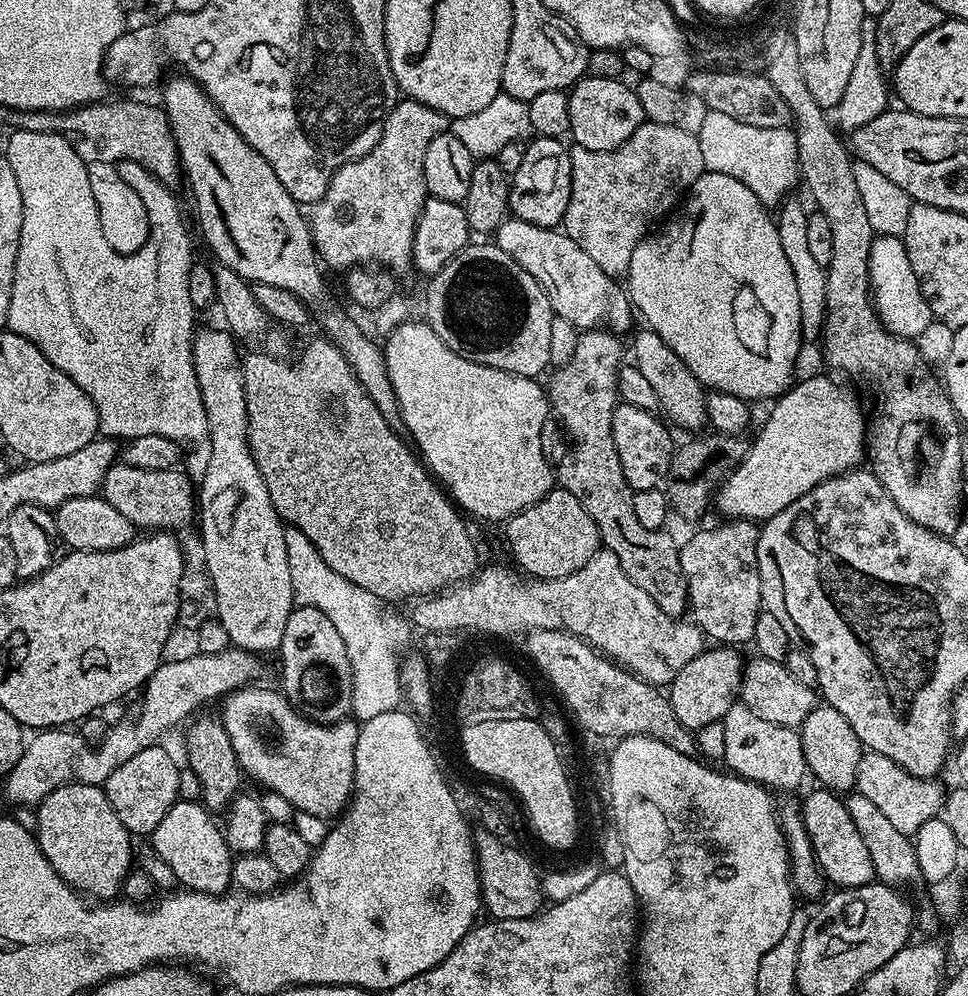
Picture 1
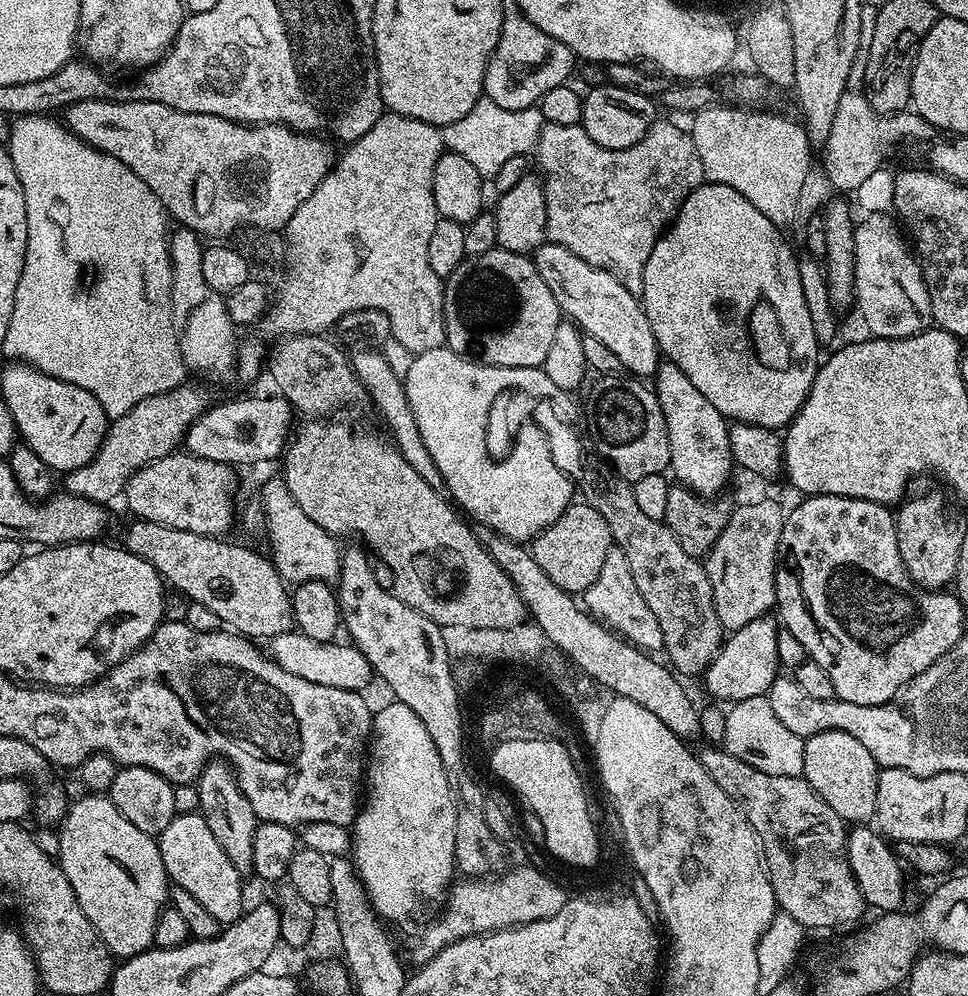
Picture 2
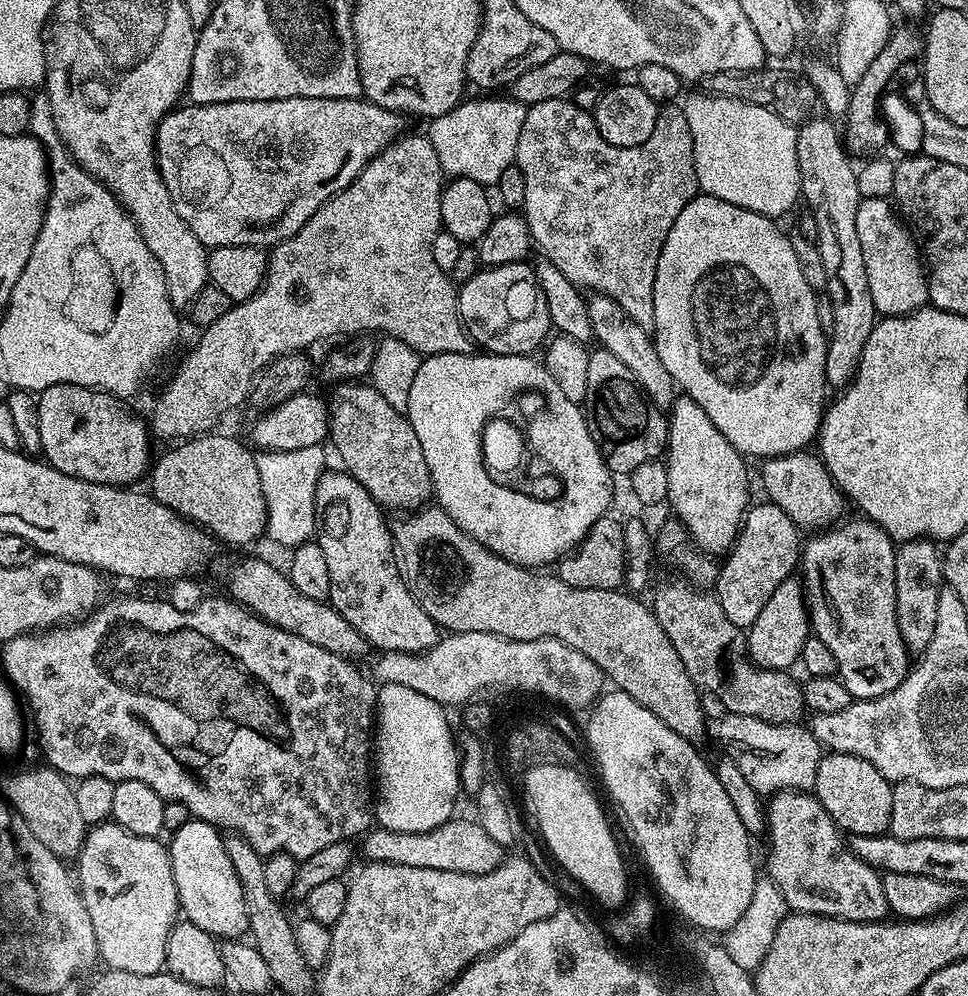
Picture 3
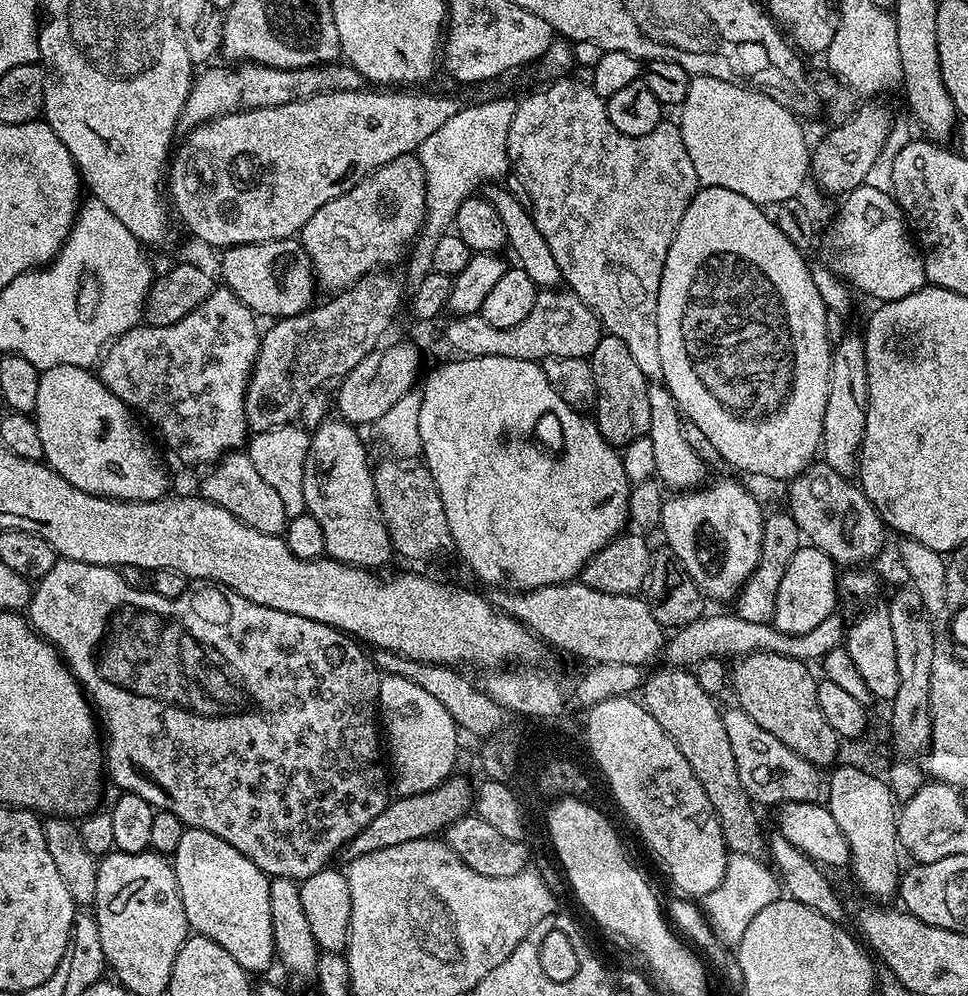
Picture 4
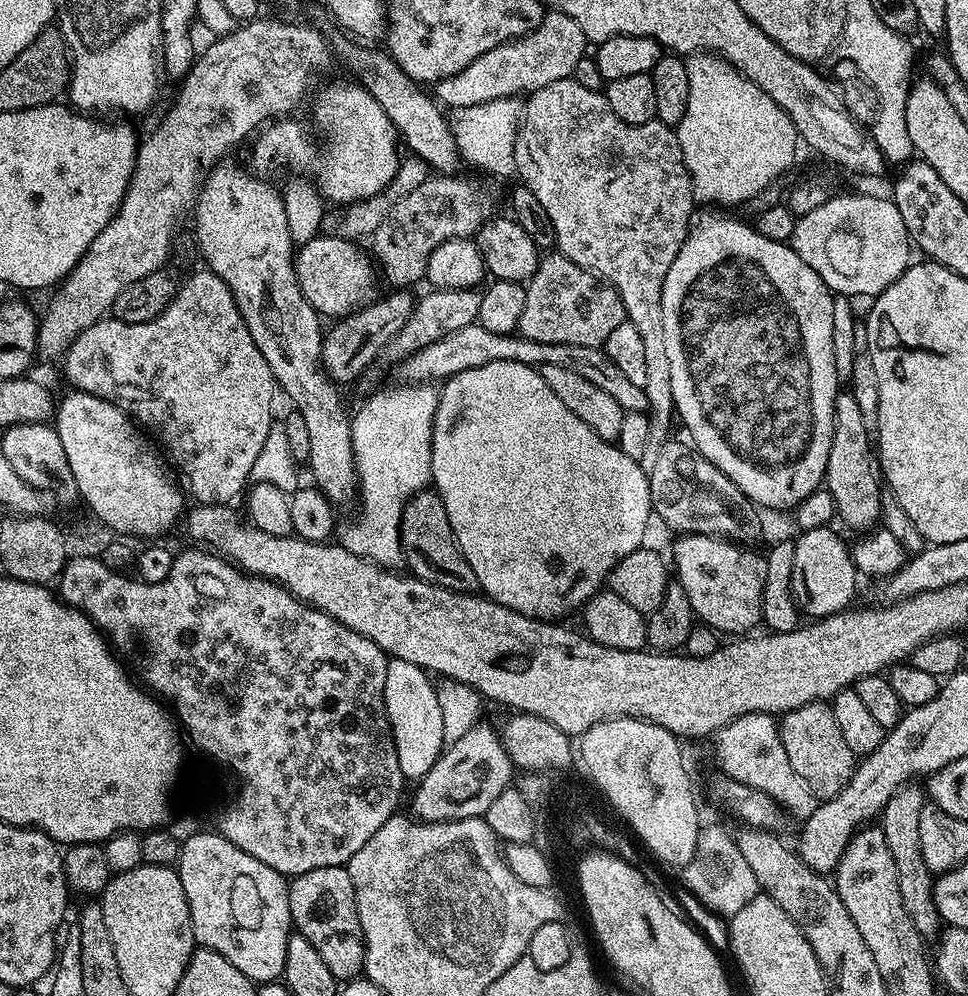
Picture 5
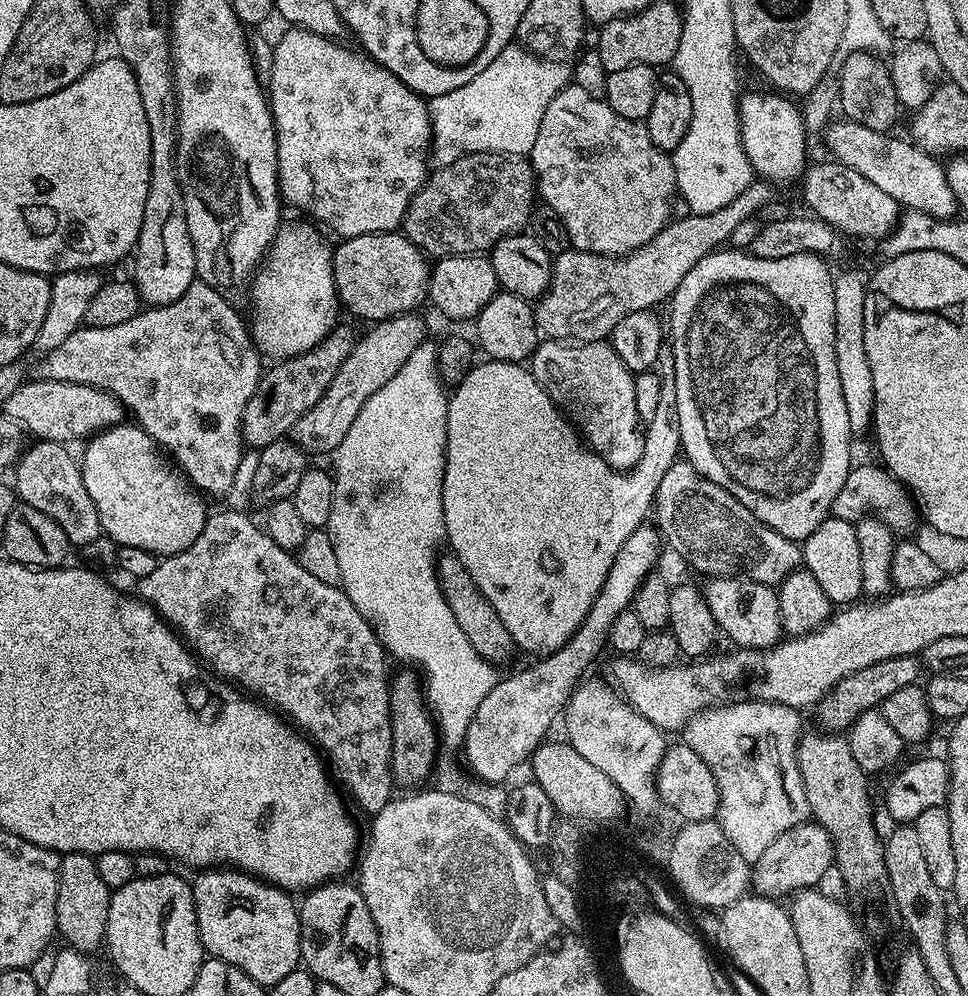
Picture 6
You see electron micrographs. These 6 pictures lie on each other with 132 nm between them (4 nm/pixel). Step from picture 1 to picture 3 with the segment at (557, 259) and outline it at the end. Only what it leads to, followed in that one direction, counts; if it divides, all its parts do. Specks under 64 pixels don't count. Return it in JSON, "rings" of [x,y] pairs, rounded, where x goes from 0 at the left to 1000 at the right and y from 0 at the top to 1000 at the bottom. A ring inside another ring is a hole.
{"rings":[[[612,295],[606,298],[606,302],[613,338],[617,342],[620,340],[619,344],[622,348],[630,351],[630,355],[635,355],[649,368],[651,376],[655,376],[655,380],[661,385],[661,391],[669,397],[669,401],[679,410],[683,412],[693,410],[700,391],[698,385],[692,380],[692,374],[688,372],[688,367],[684,367],[684,359],[680,359],[675,334],[670,330],[659,327],[659,323],[650,319],[647,311],[643,311],[643,307],[634,303],[634,299]]]}

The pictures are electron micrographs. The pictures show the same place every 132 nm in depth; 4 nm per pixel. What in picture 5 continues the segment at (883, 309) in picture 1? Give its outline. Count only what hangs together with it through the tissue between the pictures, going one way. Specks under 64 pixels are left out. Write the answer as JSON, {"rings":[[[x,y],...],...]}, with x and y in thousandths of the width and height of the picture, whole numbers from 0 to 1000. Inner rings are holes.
{"rings":[[[856,196],[845,211],[823,218],[814,244],[863,296],[877,299],[908,296],[942,263],[942,244],[926,202],[909,197]]]}

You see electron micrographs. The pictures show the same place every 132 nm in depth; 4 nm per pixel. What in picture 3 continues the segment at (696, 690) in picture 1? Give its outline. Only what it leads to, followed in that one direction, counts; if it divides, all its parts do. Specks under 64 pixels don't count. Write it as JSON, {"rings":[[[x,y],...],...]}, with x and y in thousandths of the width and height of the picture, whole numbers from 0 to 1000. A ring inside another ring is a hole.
{"rings":[[[825,581],[810,582],[800,596],[795,596],[787,616],[779,620],[777,630],[772,632],[773,662],[785,671],[817,672],[817,667],[827,662],[831,647],[837,640],[835,607],[831,600],[831,588]]]}

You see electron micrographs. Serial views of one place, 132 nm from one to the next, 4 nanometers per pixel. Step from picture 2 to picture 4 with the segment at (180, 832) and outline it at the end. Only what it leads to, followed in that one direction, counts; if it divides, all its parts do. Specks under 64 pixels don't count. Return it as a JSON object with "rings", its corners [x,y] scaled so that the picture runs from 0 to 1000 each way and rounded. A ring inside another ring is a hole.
{"rings":[[[191,830],[176,866],[184,886],[188,914],[192,914],[195,933],[201,939],[225,946],[257,978],[273,976],[283,968],[286,958],[279,930],[279,881],[272,873],[262,869],[254,857],[246,857],[238,845],[196,830]]]}

